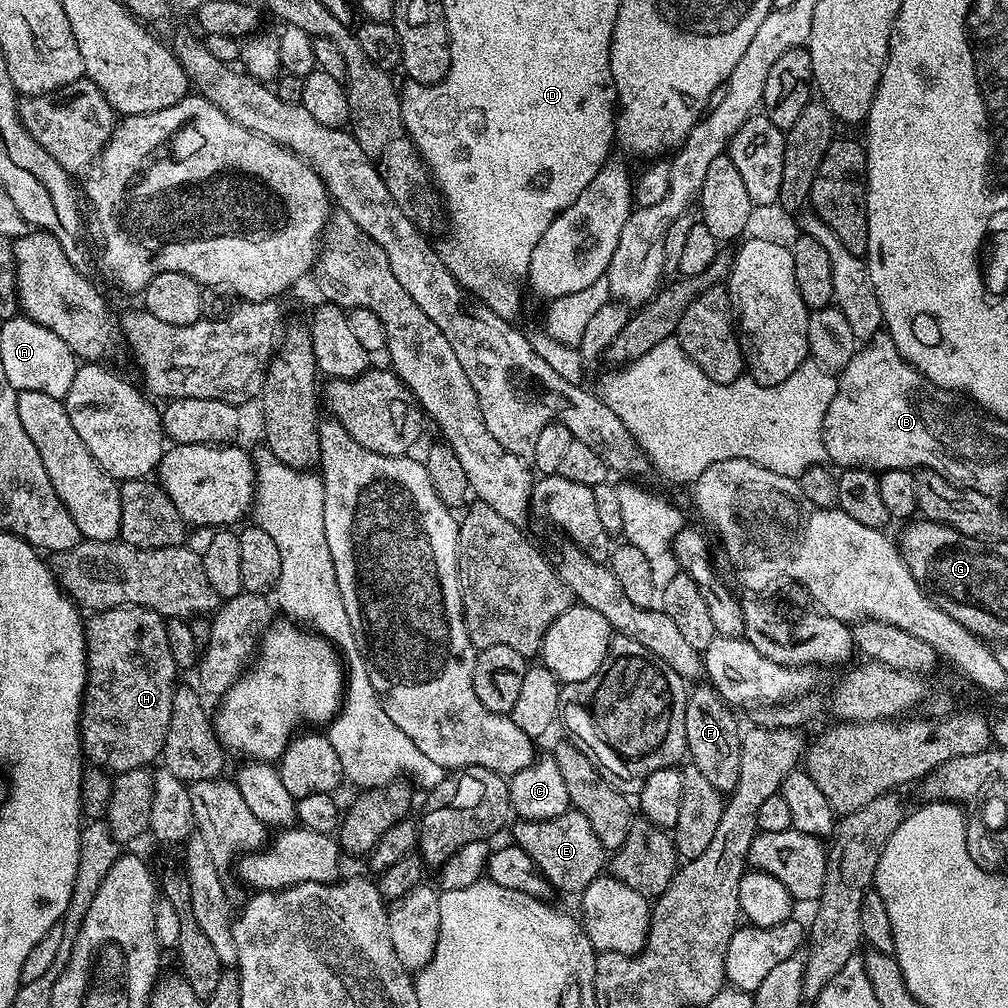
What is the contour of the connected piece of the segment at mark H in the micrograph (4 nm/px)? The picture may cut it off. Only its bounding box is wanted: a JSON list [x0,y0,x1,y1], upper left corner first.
[80,608,178,774]

